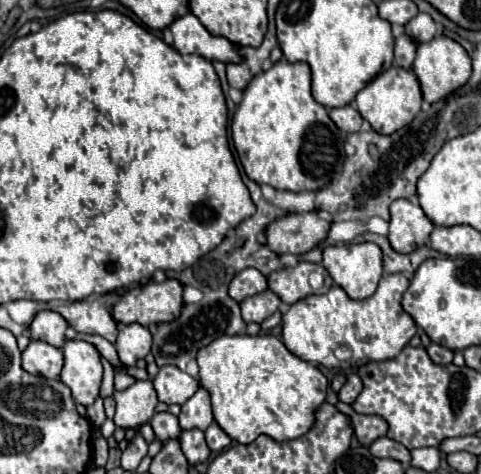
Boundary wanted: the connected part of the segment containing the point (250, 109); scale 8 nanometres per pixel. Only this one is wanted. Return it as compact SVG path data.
M281 58L267 72L257 74L243 92L243 100L231 122L231 136L239 162L245 174L257 184L269 184L275 190L307 192L325 188L335 174L341 172L345 162L345 134L331 122L327 108L313 100L311 96L311 70L305 62L287 62Z

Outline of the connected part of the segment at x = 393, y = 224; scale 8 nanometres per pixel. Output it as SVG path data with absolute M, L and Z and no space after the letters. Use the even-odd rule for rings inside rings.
M395 200L391 204L389 220L389 242L393 250L411 254L419 246L427 244L435 224L425 216L421 206L413 200Z

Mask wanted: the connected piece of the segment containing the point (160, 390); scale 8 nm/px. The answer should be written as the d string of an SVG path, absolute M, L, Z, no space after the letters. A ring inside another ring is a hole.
M163 366L153 378L153 386L159 402L181 406L195 394L199 382L193 376L179 370L177 366Z

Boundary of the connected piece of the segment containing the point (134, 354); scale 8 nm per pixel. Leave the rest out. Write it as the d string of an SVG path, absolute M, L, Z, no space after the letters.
M141 324L121 326L115 346L121 362L127 366L135 366L139 358L145 358L151 352L151 332Z

